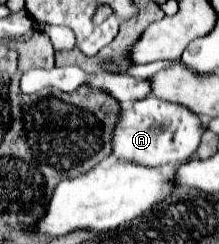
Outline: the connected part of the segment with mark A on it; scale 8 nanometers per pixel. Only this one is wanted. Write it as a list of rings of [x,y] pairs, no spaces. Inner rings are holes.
[[[147,95],[145,99],[133,103],[131,109],[119,113],[119,123],[113,129],[113,155],[117,159],[141,163],[145,167],[177,165],[197,151],[201,133],[201,121],[189,109]]]

